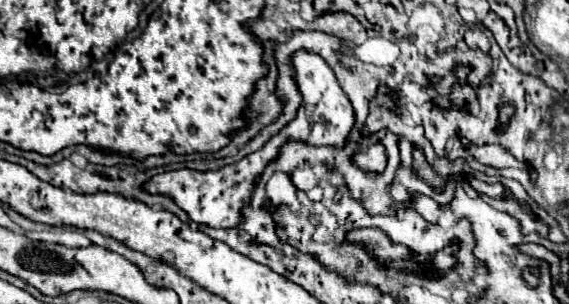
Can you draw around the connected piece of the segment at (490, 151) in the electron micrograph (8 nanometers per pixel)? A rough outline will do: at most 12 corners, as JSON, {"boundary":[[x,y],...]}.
{"boundary":[[468,145],[484,165],[526,167],[498,145]]}

